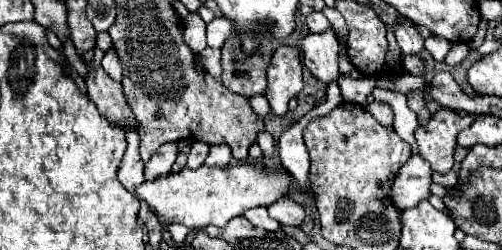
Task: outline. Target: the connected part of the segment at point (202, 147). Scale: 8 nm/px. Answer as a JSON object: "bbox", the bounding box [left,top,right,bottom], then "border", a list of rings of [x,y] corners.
{"bbox":[187,141,209,169],"border":[[[193,141],[191,143],[191,151],[189,151],[189,159],[187,159],[187,167],[197,169],[205,163],[205,157],[209,153],[209,143],[203,141]]]}

